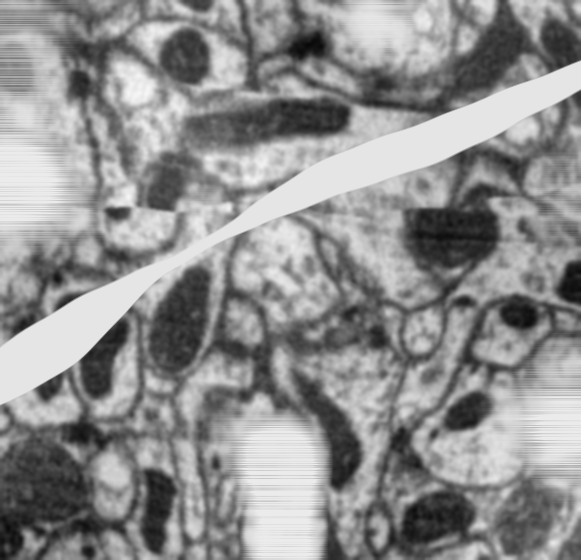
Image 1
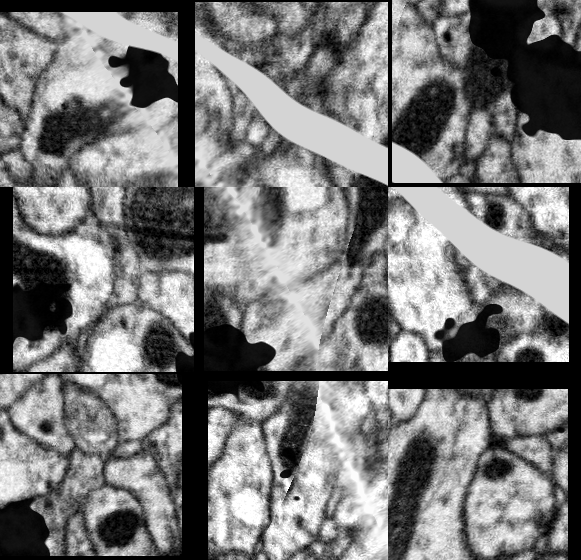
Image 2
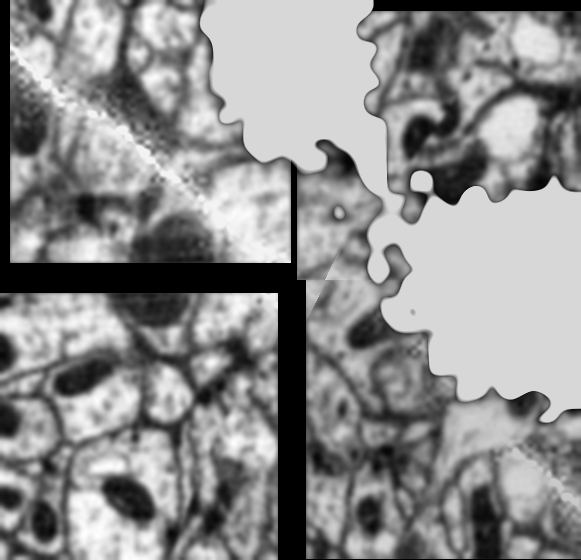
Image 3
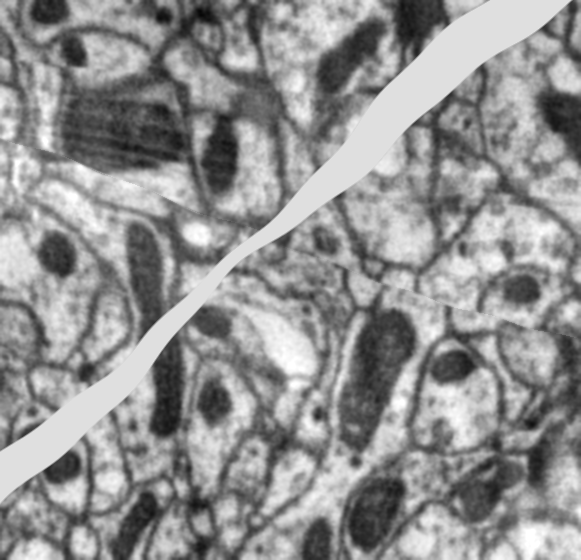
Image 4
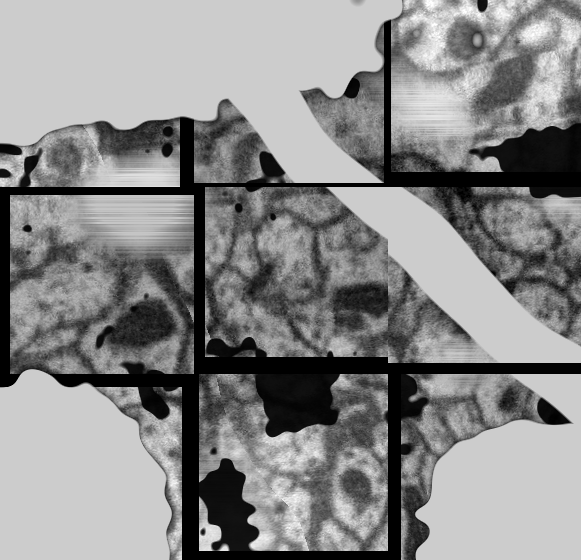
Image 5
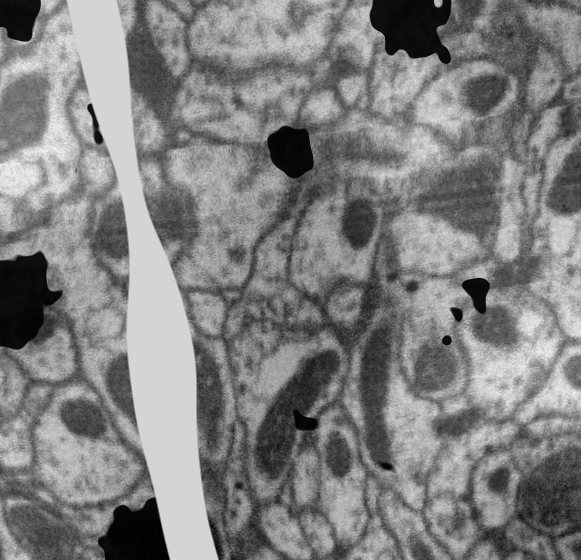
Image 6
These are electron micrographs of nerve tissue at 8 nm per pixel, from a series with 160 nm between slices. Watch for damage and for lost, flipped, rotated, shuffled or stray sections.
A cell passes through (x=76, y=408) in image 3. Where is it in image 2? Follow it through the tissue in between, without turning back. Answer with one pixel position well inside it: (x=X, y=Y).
(x=534, y=397)

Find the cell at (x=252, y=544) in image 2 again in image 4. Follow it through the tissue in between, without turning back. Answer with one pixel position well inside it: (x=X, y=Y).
(x=150, y=406)

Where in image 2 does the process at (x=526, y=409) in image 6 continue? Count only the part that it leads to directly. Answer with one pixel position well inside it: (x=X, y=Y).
(x=38, y=413)

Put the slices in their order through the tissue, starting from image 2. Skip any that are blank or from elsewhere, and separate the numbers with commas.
2, 4, 6, 1, 3, 5

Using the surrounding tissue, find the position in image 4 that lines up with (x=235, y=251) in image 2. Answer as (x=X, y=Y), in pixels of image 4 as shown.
(x=194, y=179)

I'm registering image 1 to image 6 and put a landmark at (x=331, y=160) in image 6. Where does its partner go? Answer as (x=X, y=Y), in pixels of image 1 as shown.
(x=321, y=132)

